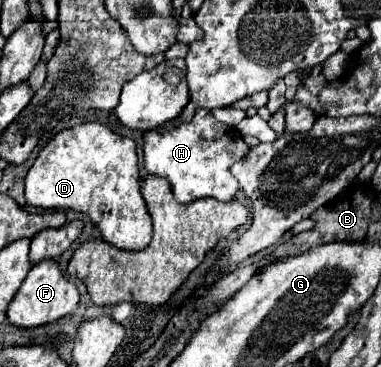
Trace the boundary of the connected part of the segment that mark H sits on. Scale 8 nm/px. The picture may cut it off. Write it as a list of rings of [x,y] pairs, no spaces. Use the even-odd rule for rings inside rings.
[[[198,110],[190,122],[174,120],[162,124],[160,128],[144,132],[144,166],[150,174],[164,176],[172,184],[174,198],[188,204],[198,198],[216,198],[230,202],[240,190],[238,182],[230,174],[230,166],[248,152],[242,136],[218,122],[208,110]]]

